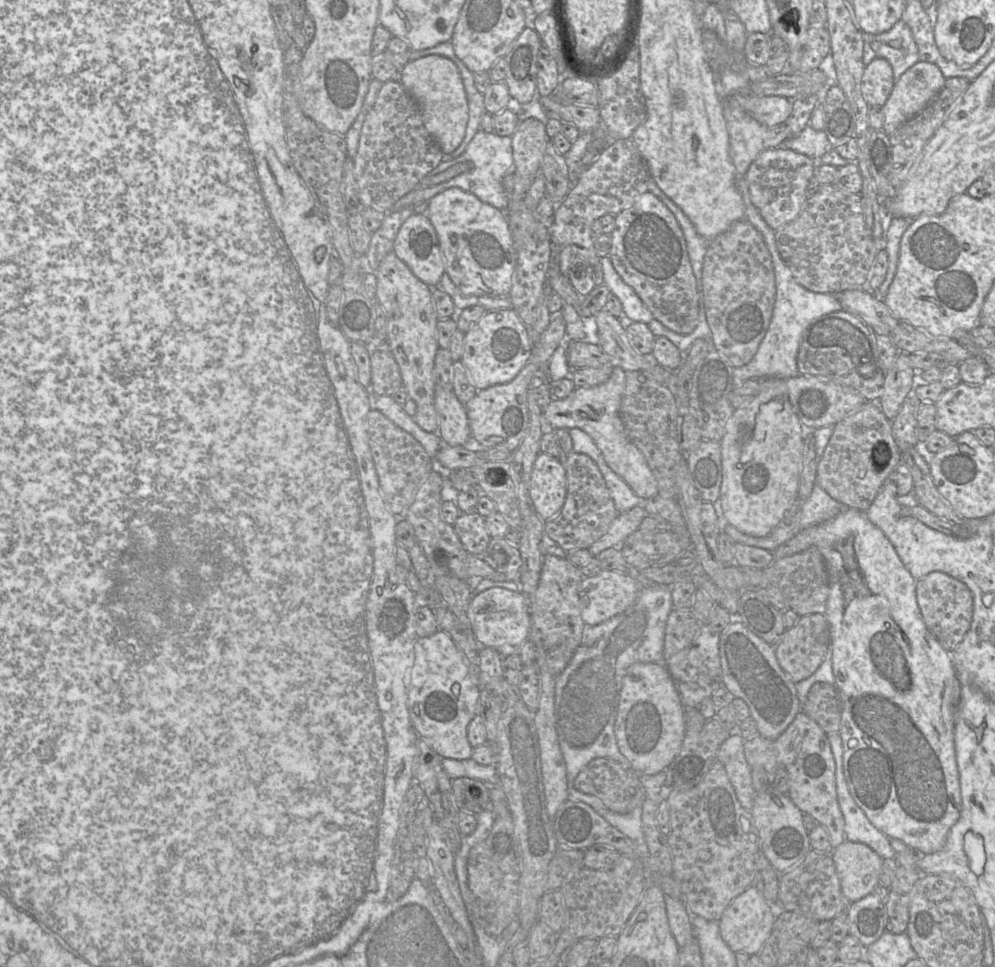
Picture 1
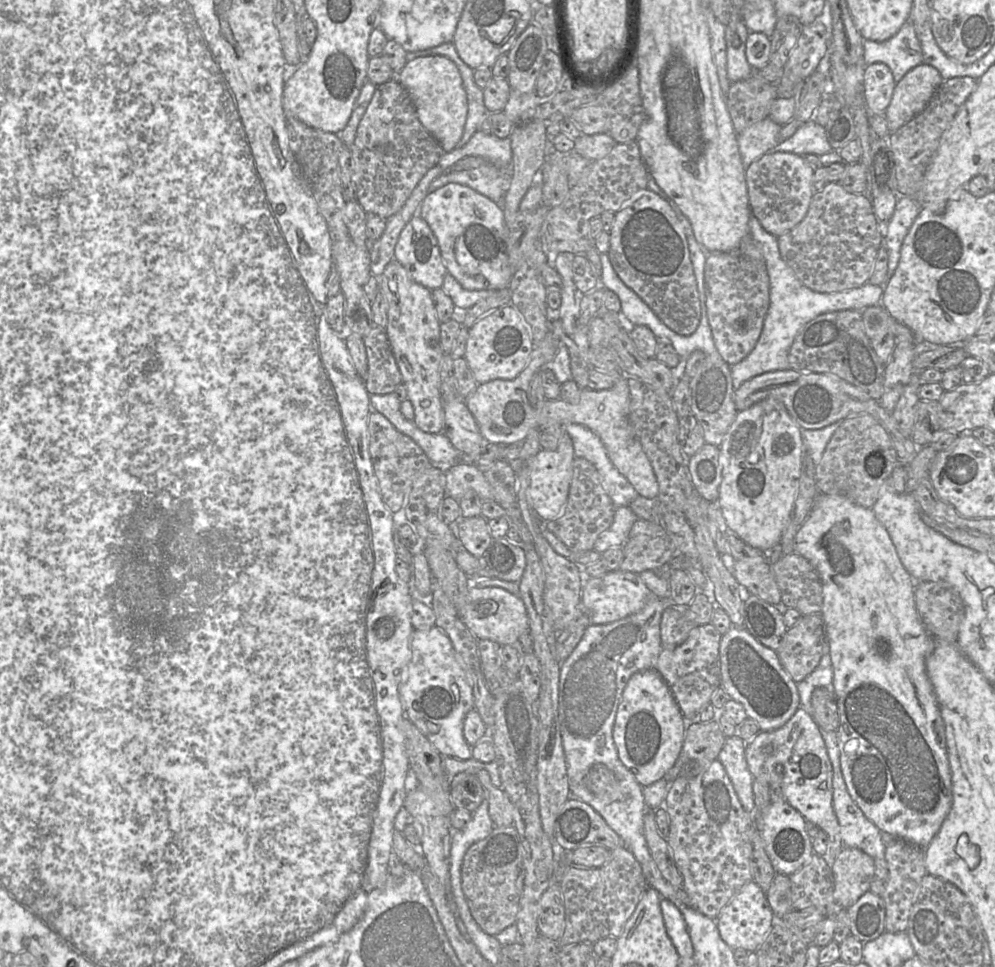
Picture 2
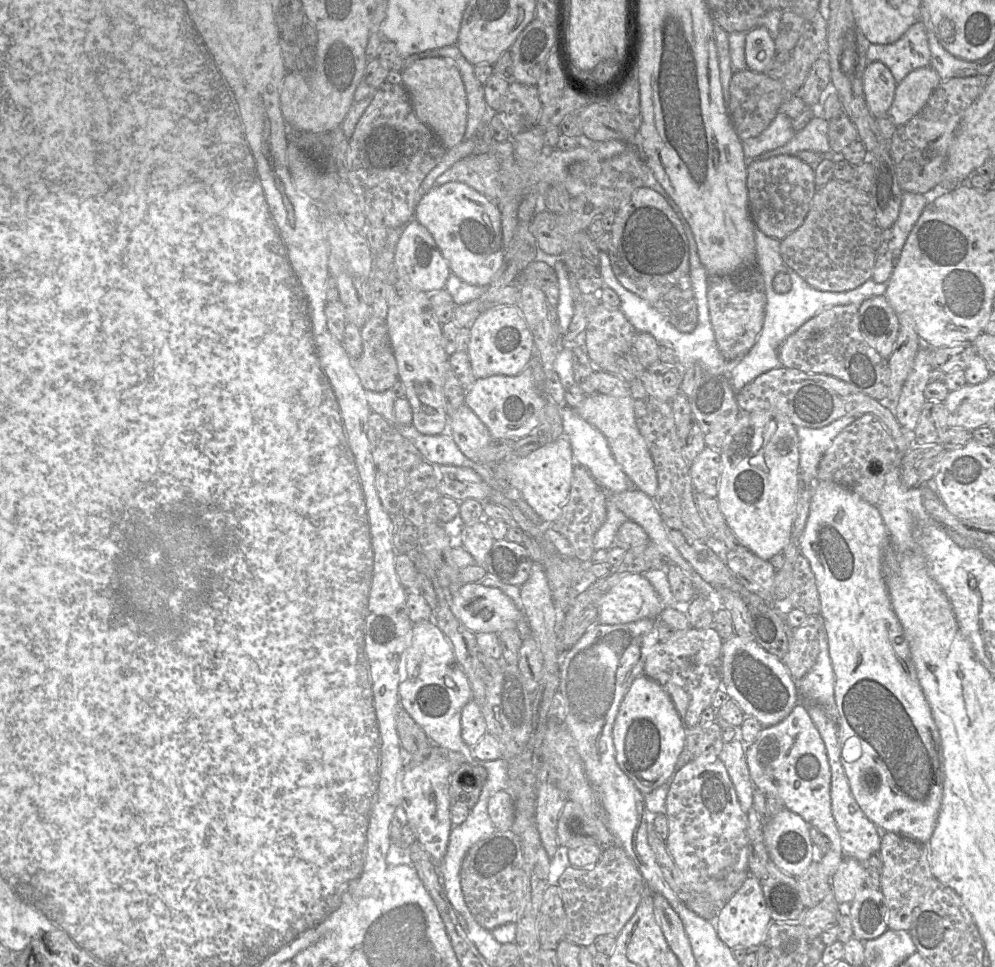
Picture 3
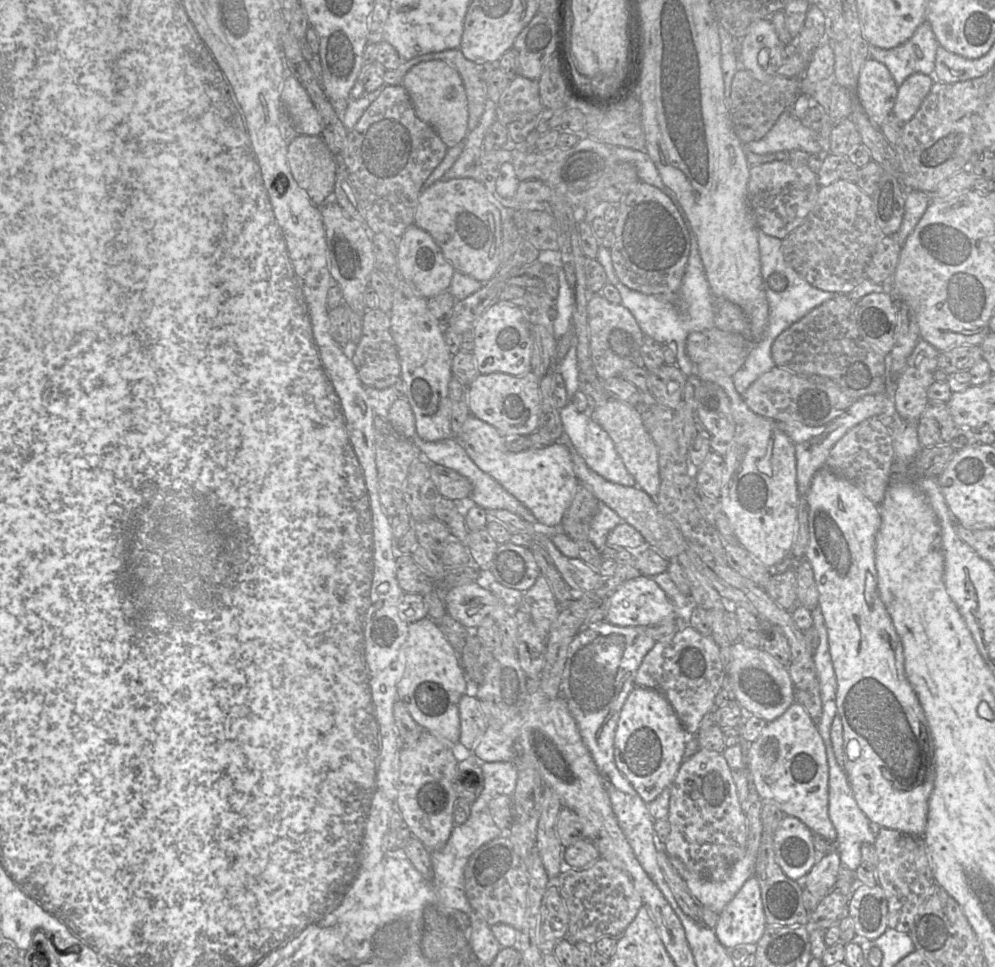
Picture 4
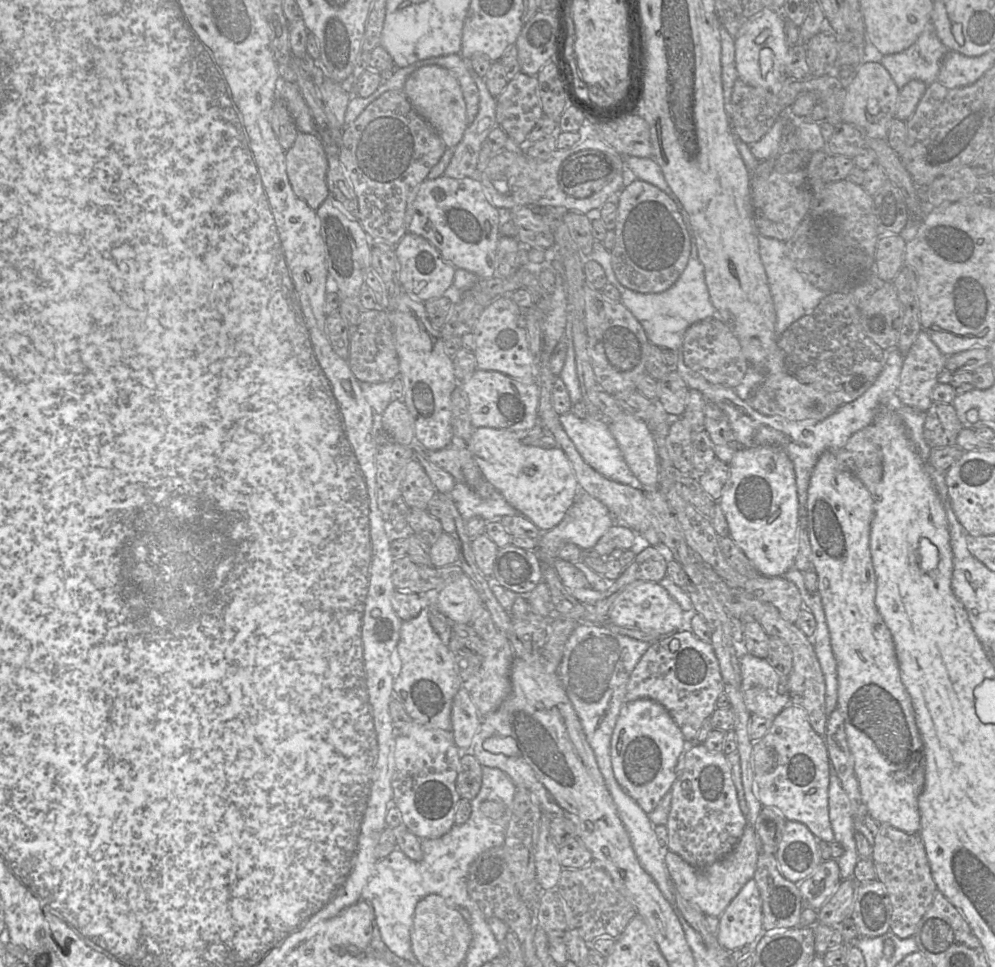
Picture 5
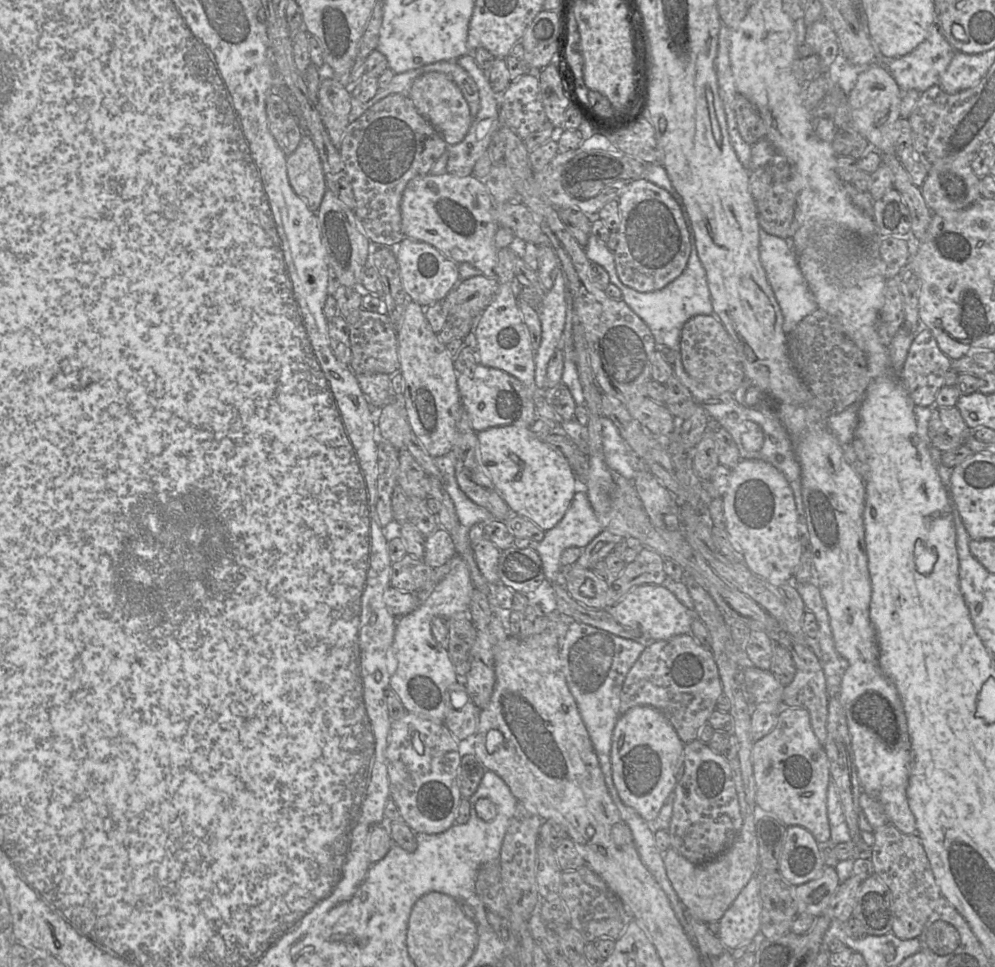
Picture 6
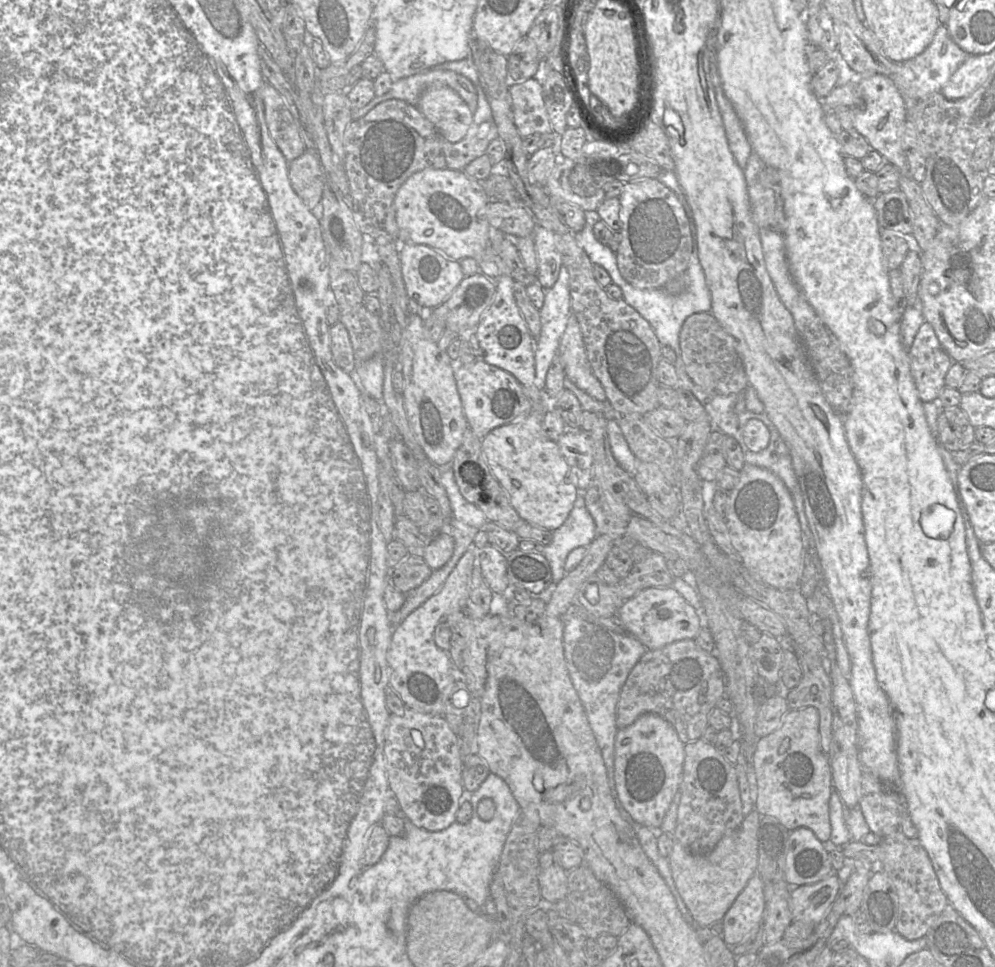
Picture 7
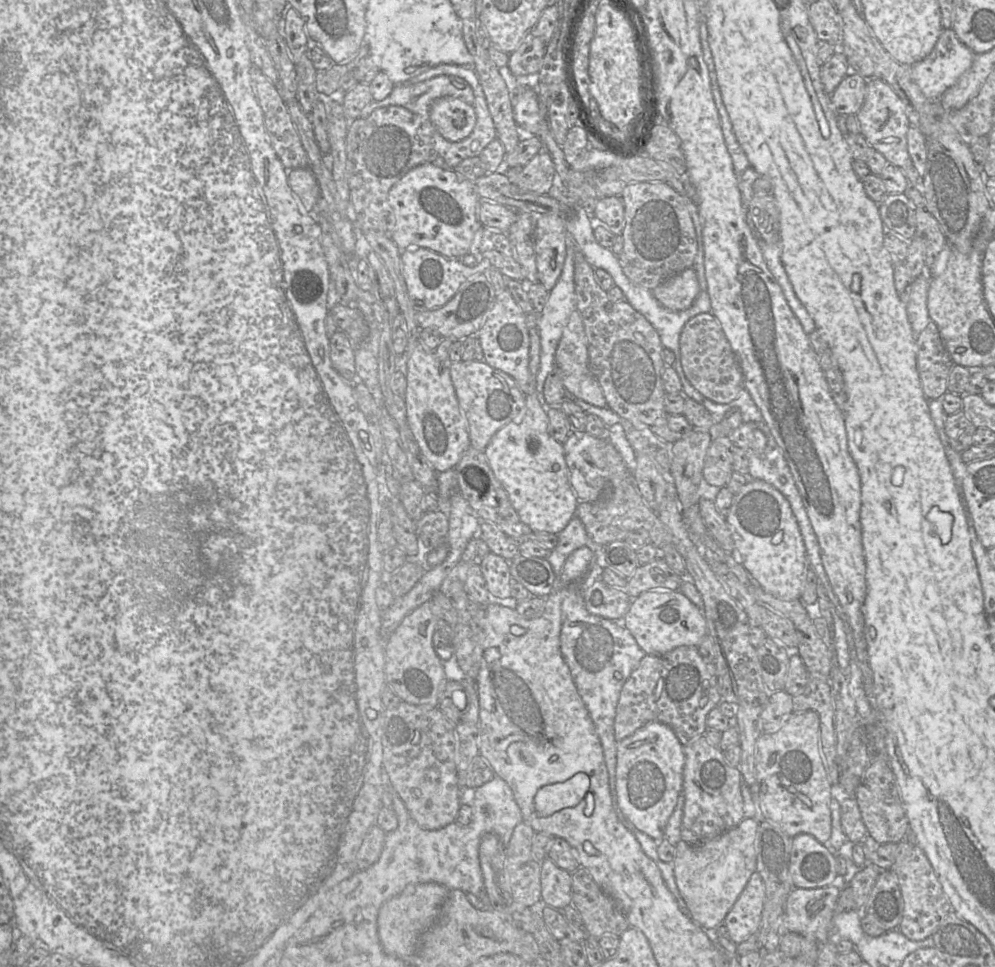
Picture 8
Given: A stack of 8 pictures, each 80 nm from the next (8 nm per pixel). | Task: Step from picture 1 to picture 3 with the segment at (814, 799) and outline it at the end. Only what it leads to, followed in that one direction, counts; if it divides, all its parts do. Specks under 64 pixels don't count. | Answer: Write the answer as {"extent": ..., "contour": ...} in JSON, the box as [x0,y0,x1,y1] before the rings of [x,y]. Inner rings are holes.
{"extent":[746,701,843,877],"contour":[[[799,701],[782,721],[763,727],[755,740],[746,745],[746,761],[756,790],[778,796],[785,808],[800,815],[829,838],[830,848],[819,863],[823,872],[832,877],[843,860],[843,851],[831,810],[831,768],[826,746],[806,705]]]}

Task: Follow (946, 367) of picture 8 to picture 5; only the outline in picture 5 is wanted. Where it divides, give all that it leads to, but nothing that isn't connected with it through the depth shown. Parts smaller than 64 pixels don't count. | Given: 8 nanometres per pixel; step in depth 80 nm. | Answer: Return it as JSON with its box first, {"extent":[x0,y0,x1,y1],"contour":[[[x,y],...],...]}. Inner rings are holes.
{"extent":[896,330,946,412],"contour":[[[921,330],[904,356],[896,391],[899,403],[926,412],[933,402],[932,390],[945,370],[946,357],[927,332]]]}

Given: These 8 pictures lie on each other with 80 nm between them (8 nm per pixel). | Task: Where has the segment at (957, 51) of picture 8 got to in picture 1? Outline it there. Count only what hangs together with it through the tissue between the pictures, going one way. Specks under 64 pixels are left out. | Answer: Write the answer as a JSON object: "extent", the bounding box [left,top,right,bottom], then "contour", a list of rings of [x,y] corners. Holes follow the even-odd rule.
{"extent":[863,20,919,83],"contour":[[[899,20],[894,26],[880,34],[870,34],[863,32],[863,64],[867,66],[875,58],[884,58],[887,60],[893,70],[894,83],[899,80],[901,75],[912,67],[919,60],[918,47],[914,41],[912,32],[908,25],[903,21]]]}

